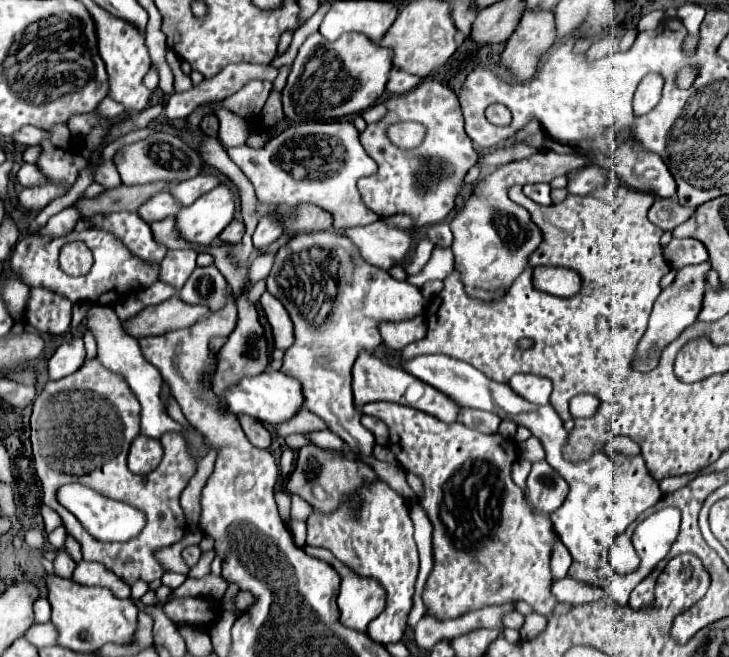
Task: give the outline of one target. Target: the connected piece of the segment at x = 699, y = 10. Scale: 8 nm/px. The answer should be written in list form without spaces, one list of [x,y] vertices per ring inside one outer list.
[[[686,3],[678,9],[678,19],[684,23],[684,27],[688,29],[688,39],[686,39],[686,51],[696,51],[696,35],[700,29],[700,23],[704,19],[706,9],[694,3]]]

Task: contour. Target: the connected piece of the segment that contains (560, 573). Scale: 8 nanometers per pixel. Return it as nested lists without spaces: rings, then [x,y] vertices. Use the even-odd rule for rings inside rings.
[[[558,541],[556,547],[554,547],[554,553],[552,553],[552,577],[554,579],[564,579],[570,563],[572,563],[572,559],[570,559],[568,549]]]

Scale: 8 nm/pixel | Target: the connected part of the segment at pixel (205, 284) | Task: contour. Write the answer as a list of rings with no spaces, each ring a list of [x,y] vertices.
[[[214,265],[196,267],[182,287],[180,299],[190,305],[206,305],[214,313],[226,303],[226,287],[226,279]]]

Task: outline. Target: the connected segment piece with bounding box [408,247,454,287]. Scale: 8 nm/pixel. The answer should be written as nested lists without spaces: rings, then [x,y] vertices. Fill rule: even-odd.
[[[450,247],[448,249],[434,249],[430,255],[430,261],[418,273],[418,275],[408,276],[408,281],[416,287],[422,287],[426,281],[432,279],[444,279],[454,271],[454,257]]]

